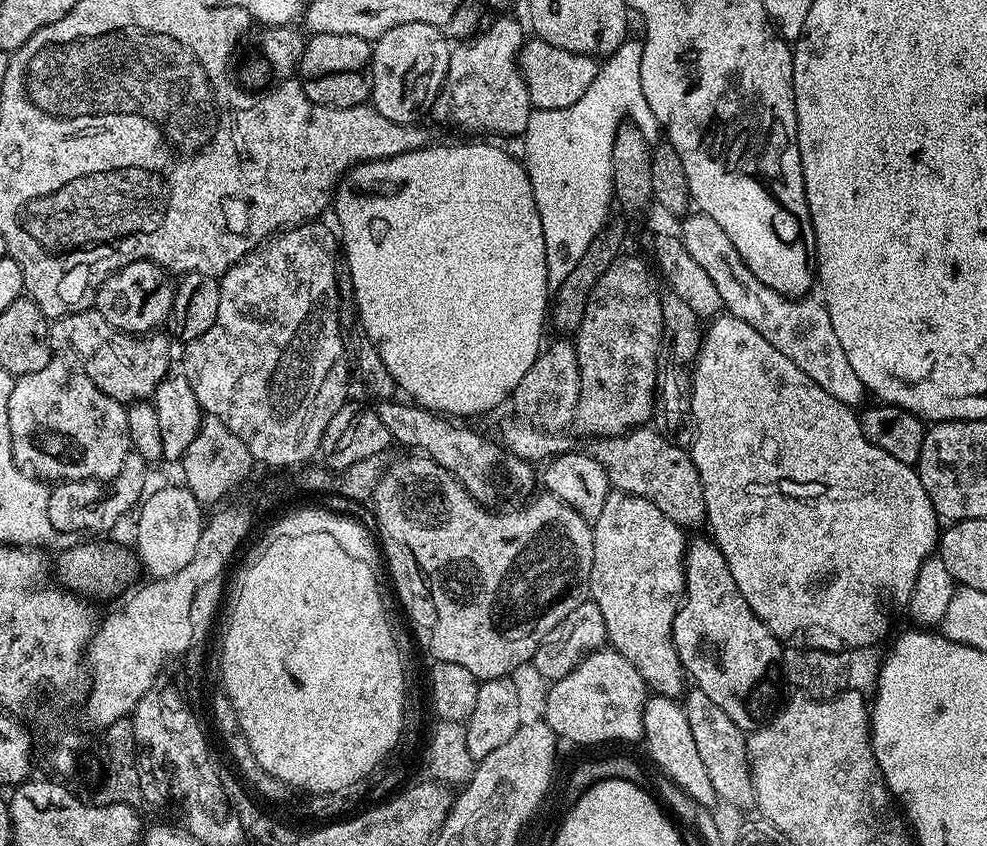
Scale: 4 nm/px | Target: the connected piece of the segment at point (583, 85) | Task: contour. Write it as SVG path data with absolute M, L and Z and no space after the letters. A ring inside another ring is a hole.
M539 38L525 39L520 49L520 72L528 83L533 109L562 110L566 106L574 106L574 102L586 94L590 82L594 82L597 71L598 64L593 57L550 46L550 42Z

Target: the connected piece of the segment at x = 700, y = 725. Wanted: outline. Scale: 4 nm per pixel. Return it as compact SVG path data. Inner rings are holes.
M689 687L683 697L682 707L686 722L690 722L690 734L694 734L698 754L706 765L706 774L710 774L710 782L714 785L717 797L730 806L751 809L756 802L756 791L752 785L752 765L748 759L744 729L739 728L726 714L726 710L722 710L722 706L713 702L701 688Z

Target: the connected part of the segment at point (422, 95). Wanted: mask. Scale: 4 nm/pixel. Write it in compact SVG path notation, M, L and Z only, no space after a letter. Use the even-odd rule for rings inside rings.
M406 22L396 24L394 30L386 30L370 48L372 107L382 114L382 118L402 125L416 124L419 116L427 112L429 115L448 76L452 49L448 37L427 22Z

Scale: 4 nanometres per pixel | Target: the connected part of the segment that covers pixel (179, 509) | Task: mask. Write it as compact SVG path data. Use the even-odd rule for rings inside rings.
M180 482L168 484L165 488L158 489L157 492L149 491L145 495L138 511L135 513L135 516L137 516L134 551L139 559L141 569L145 573L148 571L149 577L173 576L178 574L178 570L182 570L182 566L190 563L190 558L194 558L194 550L198 550L198 538L202 538L202 530L206 523L206 514L203 514L203 512L205 511L198 502L198 498L194 498L190 489L184 487L183 483Z

